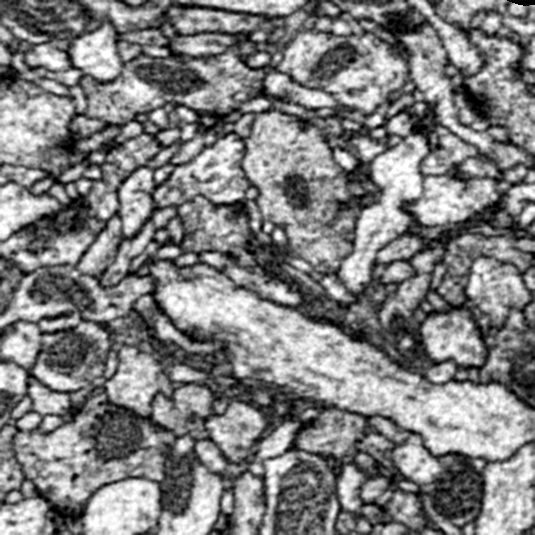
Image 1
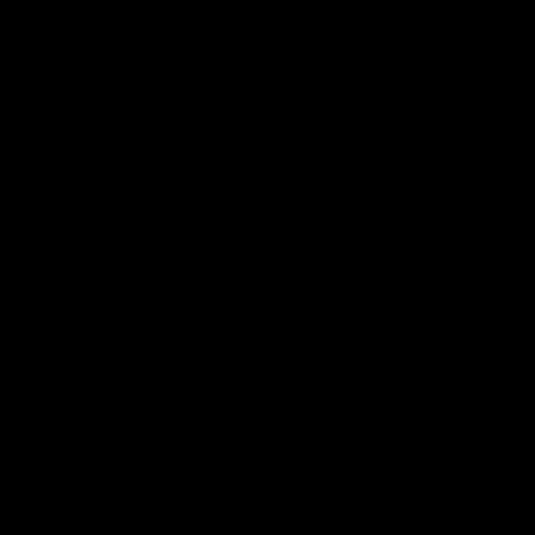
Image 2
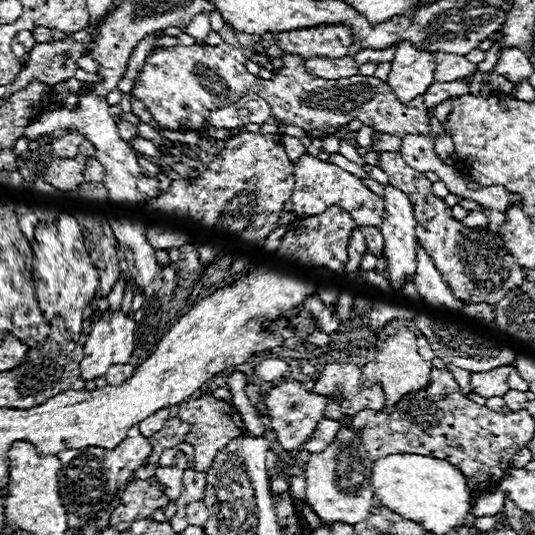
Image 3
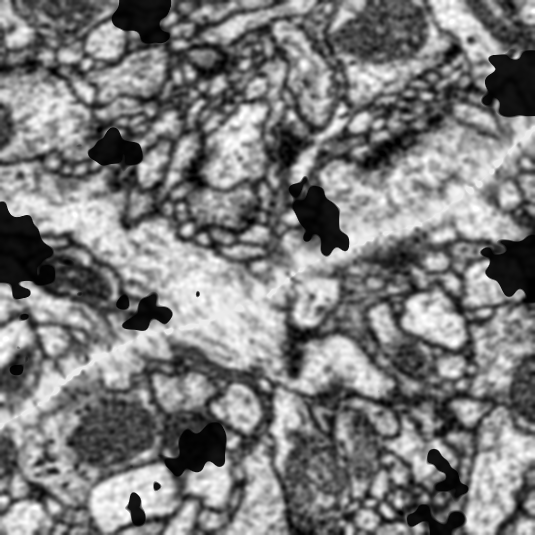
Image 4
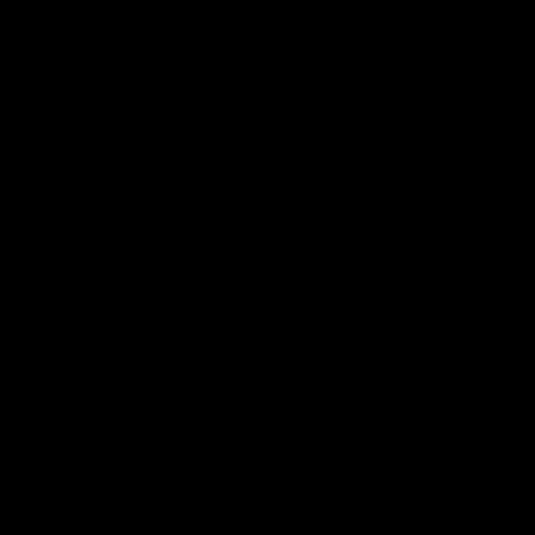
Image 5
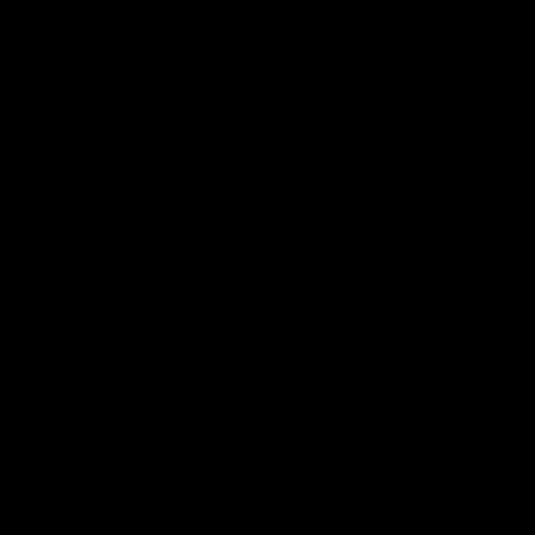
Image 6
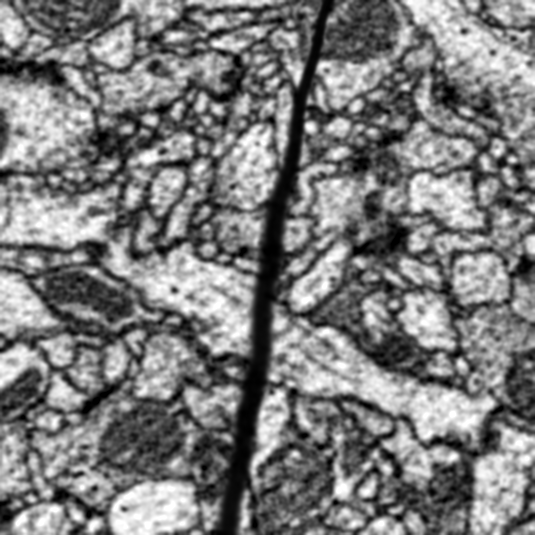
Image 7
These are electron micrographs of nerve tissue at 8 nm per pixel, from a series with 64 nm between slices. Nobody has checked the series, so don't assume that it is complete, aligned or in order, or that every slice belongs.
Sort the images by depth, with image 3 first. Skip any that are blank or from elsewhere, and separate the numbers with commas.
3, 1, 7, 4

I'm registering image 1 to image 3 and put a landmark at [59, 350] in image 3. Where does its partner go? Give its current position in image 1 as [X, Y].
[516, 339]

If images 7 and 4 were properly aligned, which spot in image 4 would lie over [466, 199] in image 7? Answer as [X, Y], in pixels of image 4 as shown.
[485, 207]

